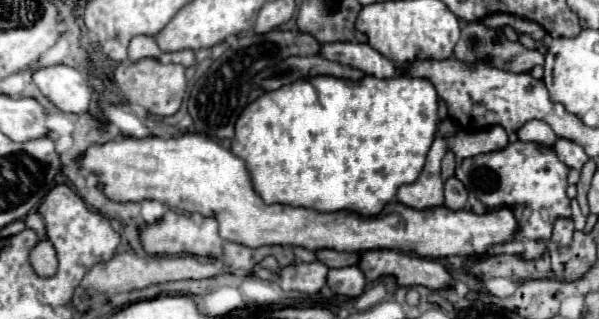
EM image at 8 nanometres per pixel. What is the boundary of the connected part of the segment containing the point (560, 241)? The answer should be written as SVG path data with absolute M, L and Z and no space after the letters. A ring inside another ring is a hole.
M556 220L554 222L554 232L552 232L552 242L558 244L558 246L568 246L572 242L572 236L574 236L574 224L572 220Z

